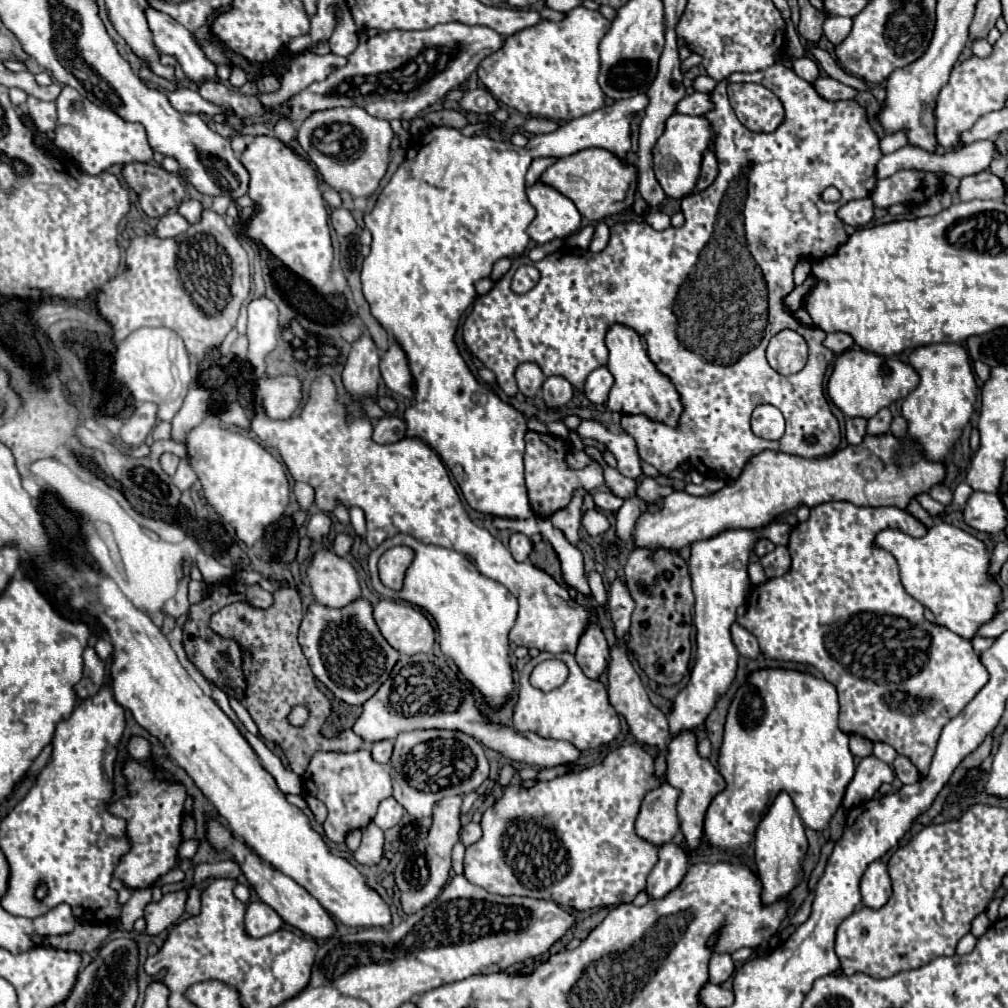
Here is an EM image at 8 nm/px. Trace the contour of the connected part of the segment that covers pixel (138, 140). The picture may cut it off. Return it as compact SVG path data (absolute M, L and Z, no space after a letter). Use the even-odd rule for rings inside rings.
M65 86L57 104L57 128L55 128L55 146L61 148L67 156L71 156L79 170L85 174L97 176L111 168L113 164L127 164L127 162L151 162L153 150L147 142L145 128L141 124L125 122L117 118L111 110L99 110L93 102L81 100L79 92Z

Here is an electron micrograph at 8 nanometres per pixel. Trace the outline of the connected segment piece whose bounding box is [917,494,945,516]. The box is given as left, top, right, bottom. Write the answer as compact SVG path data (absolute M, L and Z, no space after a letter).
M921 494L921 496L917 498L917 502L919 502L931 516L939 516L939 514L945 510L945 506L939 504L939 502L935 502L929 494Z

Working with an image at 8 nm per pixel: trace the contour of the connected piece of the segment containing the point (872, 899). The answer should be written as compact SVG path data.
M875 860L867 866L861 878L861 896L863 904L869 908L881 908L891 896L891 878L887 870L887 862Z

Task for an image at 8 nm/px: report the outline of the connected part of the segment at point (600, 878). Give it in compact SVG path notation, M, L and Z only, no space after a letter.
M631 744L631 746L621 746L617 750L613 750L601 764L595 764L591 768L585 768L581 772L571 772L571 774L563 774L557 776L551 782L539 782L529 790L523 790L519 786L507 786L503 796L485 810L483 818L481 818L481 828L483 828L483 836L479 842L467 846L465 850L465 878L475 884L485 888L491 894L501 894L501 896L527 896L527 898L543 898L543 900L553 900L563 908L573 908L579 912L591 910L591 908L603 908L603 906L619 906L625 902L633 902L633 898L645 890L645 882L649 872L653 870L653 866L657 864L657 846L639 838L635 834L635 818L639 814L639 806L643 796L653 790L657 784L655 780L655 770L653 770L653 756L641 748L639 744Z

